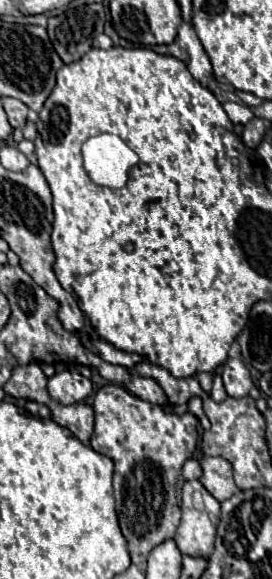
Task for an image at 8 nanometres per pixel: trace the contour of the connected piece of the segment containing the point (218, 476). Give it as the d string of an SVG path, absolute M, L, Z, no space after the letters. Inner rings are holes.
M202 454L198 458L200 466L202 466L202 476L200 482L204 484L204 488L218 500L224 502L228 500L234 492L236 492L236 484L232 478L232 466L228 460L218 458L218 456L206 456Z

